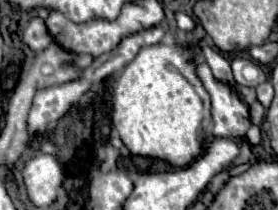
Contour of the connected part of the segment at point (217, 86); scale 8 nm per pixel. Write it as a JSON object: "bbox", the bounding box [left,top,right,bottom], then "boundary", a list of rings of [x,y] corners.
{"bbox":[201,79,249,137],"boundary":[[[201,79],[211,95],[213,137],[245,137],[249,123],[249,109],[243,99],[225,83],[217,79]]]}

